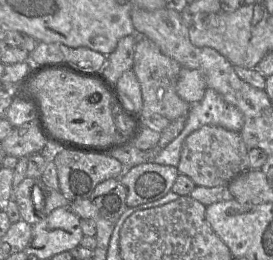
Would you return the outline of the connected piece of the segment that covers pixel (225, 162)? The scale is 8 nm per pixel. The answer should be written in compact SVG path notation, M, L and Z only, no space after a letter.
M205 125L187 136L176 168L180 174L189 177L196 186L207 188L227 186L233 178L249 169L247 153L248 149L240 132Z

